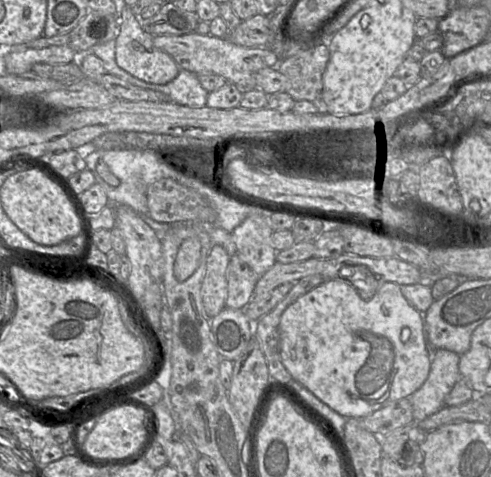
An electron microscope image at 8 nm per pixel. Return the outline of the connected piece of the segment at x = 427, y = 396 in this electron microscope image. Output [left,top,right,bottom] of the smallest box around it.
[408,349,460,422]

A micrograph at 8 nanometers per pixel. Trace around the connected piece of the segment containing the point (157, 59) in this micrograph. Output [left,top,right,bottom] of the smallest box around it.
[116,2,180,84]

